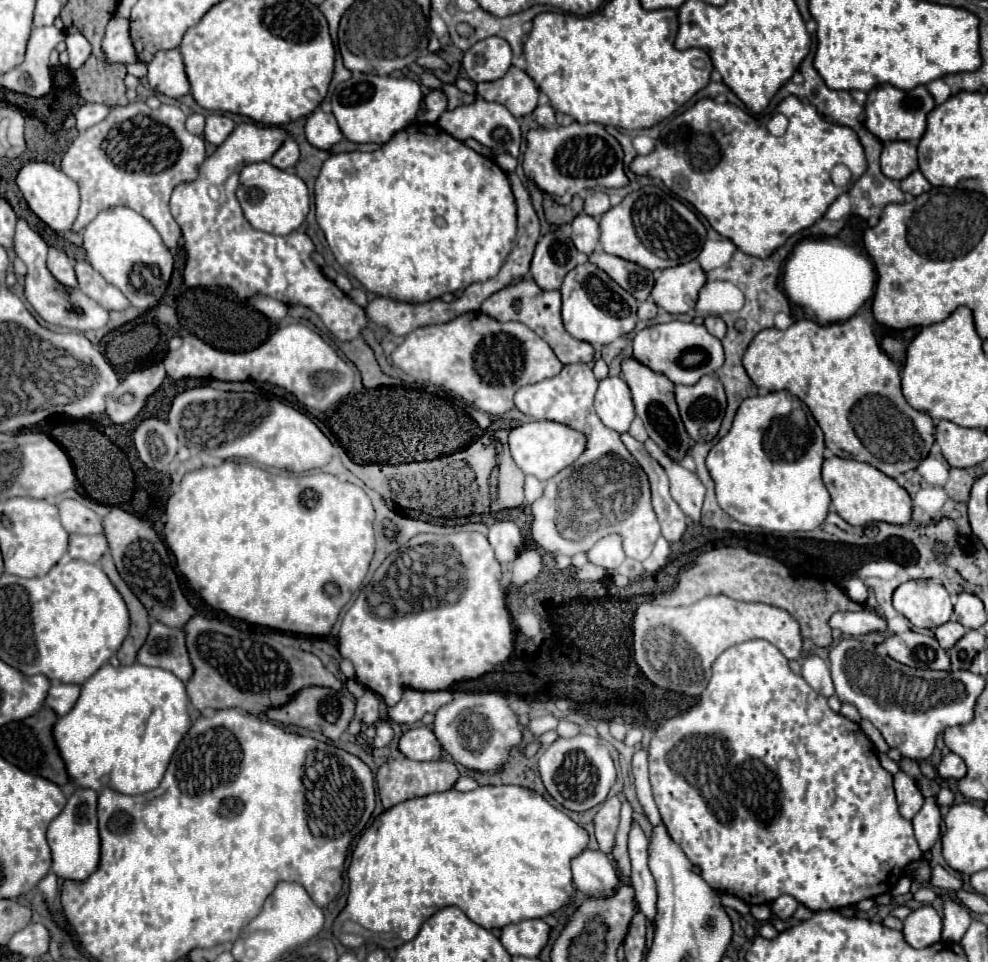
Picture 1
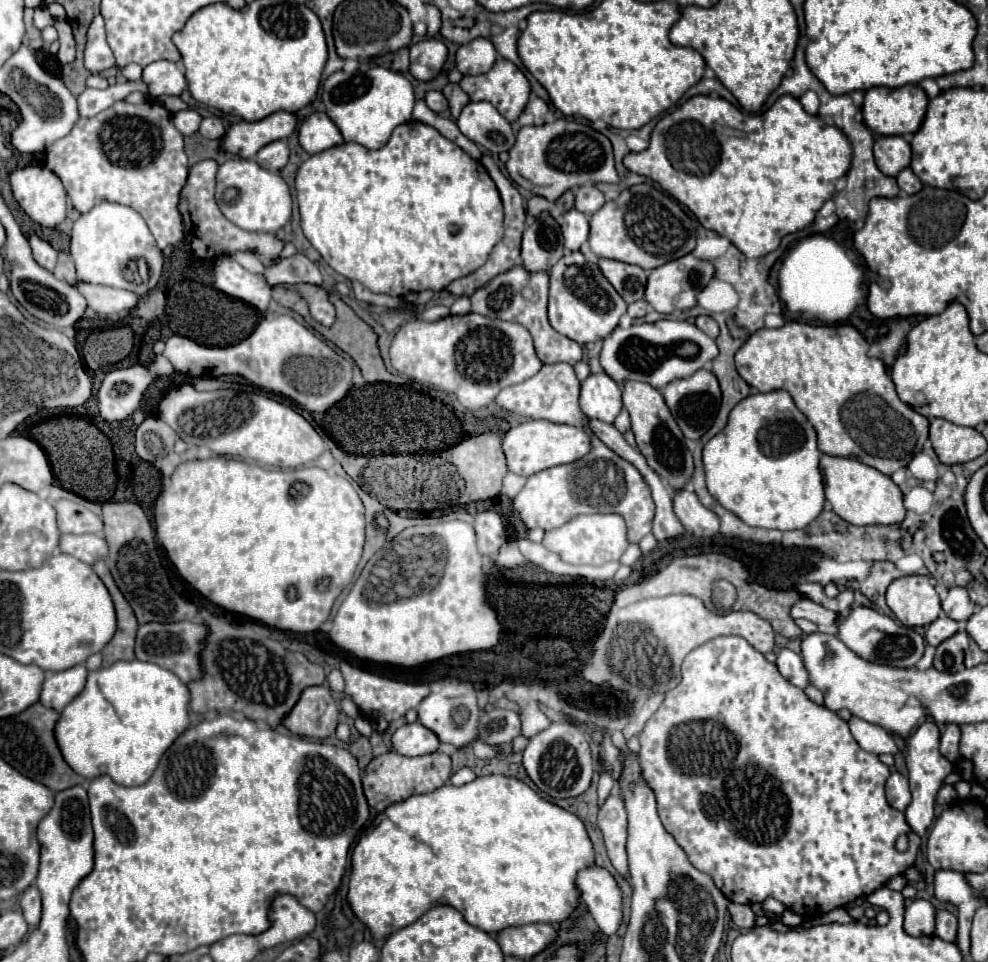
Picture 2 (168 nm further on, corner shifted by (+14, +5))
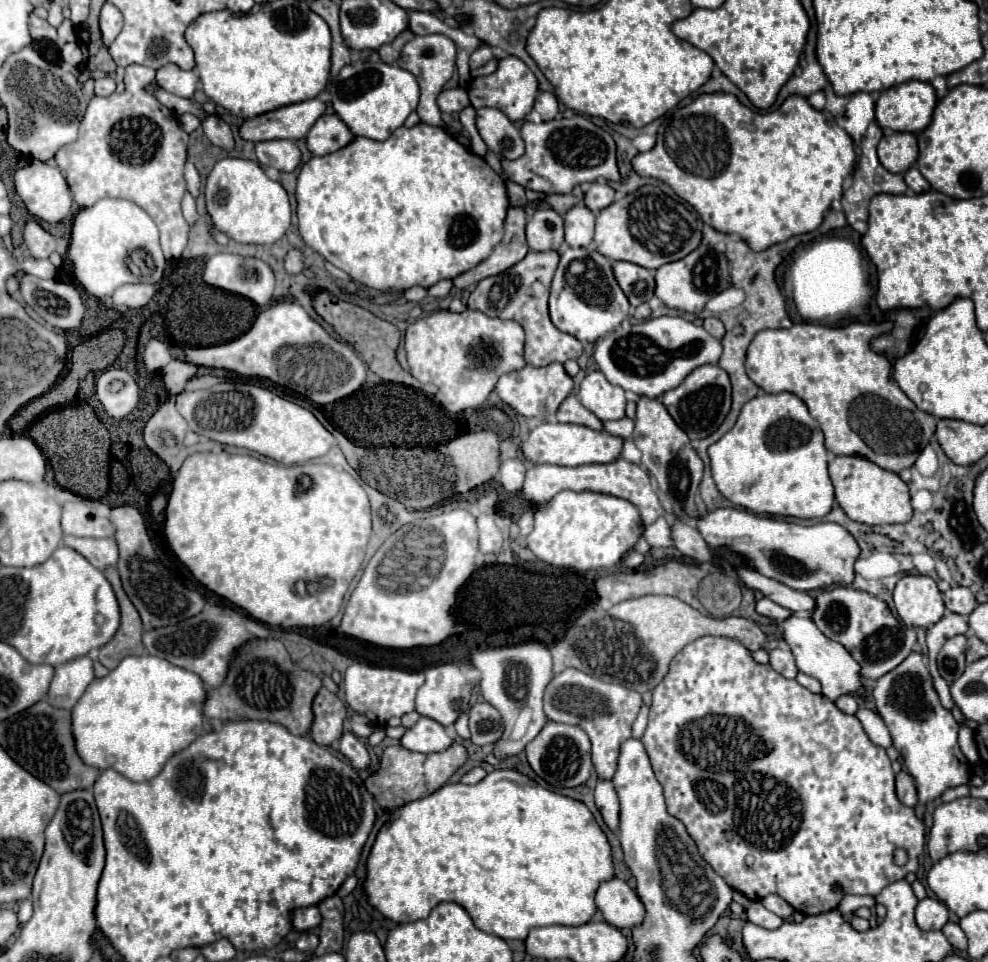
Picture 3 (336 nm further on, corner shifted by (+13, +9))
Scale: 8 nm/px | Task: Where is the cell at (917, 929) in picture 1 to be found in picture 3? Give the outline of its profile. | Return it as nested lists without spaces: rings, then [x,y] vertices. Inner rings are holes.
[[[924,898],[916,906],[916,924],[922,930],[942,930],[948,922],[948,908],[936,898]]]

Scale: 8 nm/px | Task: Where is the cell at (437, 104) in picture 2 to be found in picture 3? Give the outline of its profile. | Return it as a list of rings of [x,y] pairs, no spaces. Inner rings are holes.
[[[454,88],[454,90],[442,90],[438,94],[438,106],[442,112],[452,114],[460,112],[464,106],[468,106],[468,94],[464,88]]]

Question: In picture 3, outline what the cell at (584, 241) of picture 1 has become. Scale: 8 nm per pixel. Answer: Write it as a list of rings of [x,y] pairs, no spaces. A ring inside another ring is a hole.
[[[576,204],[570,212],[564,214],[566,224],[566,244],[572,248],[584,248],[592,242],[594,236],[594,214],[584,206]]]

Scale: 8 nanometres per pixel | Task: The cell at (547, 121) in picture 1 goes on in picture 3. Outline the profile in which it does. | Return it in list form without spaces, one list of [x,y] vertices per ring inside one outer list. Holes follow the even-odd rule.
[[[540,92],[534,102],[533,109],[527,115],[527,121],[553,120],[559,113],[558,100],[552,92]]]

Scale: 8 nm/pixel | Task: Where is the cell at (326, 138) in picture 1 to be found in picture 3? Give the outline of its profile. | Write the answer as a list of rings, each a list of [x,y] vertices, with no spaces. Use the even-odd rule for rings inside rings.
[[[324,114],[310,128],[306,144],[314,156],[324,156],[344,148],[352,138],[354,134],[336,114]]]

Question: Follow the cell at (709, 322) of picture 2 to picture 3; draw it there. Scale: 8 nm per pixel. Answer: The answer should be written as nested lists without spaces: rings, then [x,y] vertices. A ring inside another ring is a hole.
[[[706,318],[704,320],[704,328],[706,328],[706,332],[710,332],[714,338],[722,338],[724,336],[724,324],[718,320],[718,318]]]

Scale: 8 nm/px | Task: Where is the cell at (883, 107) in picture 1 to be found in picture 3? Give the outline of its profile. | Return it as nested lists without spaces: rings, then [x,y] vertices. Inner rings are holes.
[[[910,80],[884,90],[876,100],[876,122],[894,132],[922,132],[936,106],[936,92],[930,82]]]

